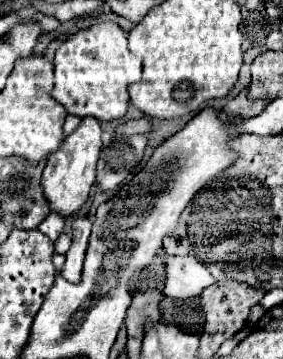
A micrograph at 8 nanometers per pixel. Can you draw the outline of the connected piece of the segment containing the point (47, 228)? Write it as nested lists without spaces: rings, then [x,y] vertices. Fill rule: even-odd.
[[[55,213],[47,215],[47,219],[39,225],[39,231],[45,233],[53,243],[57,241],[57,237],[63,233],[63,227],[65,227],[65,219],[61,219],[61,215],[57,217]]]

